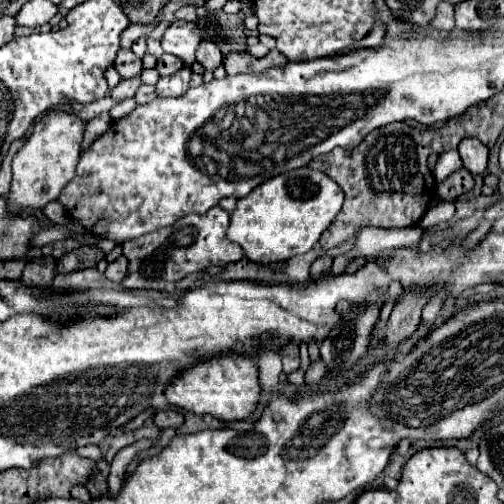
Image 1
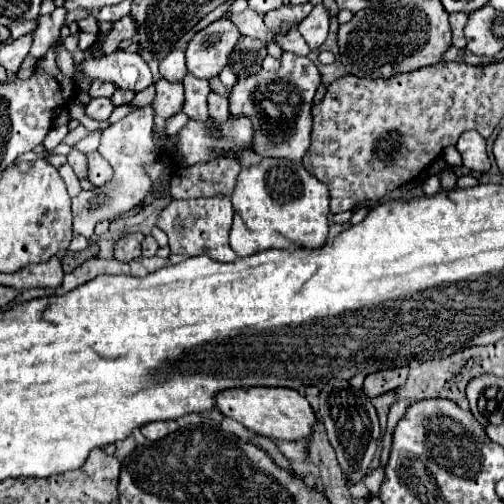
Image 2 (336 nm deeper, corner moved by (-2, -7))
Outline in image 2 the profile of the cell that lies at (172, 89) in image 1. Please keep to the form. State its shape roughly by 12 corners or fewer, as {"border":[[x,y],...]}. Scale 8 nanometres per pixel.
{"border":[[152,105],[102,131],[114,169],[100,193],[72,199],[74,233],[90,237],[150,191],[158,159]]}

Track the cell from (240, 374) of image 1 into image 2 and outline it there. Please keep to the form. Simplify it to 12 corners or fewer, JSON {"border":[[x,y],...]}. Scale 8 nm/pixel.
{"border":[[238,387],[216,403],[270,439],[312,435],[318,415],[284,387]]}

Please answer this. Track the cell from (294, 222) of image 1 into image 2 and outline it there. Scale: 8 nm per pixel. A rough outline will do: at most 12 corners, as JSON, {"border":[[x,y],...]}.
{"border":[[262,159],[232,193],[230,245],[322,247],[330,193],[302,163]]}

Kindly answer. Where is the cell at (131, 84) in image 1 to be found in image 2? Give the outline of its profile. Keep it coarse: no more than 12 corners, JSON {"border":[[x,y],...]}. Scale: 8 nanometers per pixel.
{"border":[[90,99],[86,115],[106,121],[112,111],[110,99]]}

